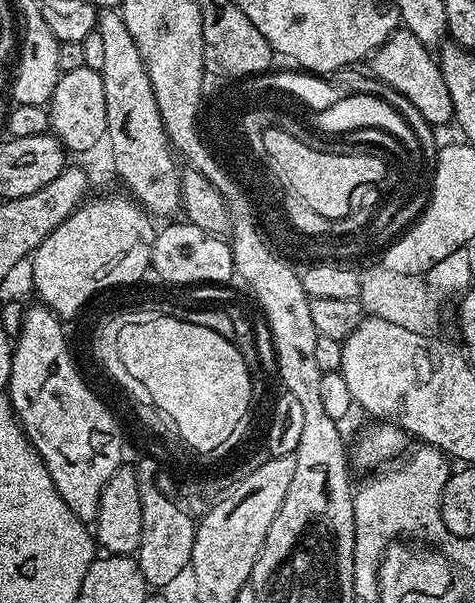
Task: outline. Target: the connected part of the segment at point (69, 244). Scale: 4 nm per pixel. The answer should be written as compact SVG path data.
M105 196L102 200L90 199L82 203L62 224L55 226L55 230L51 230L47 238L43 238L41 245L31 254L33 288L37 291L40 303L57 308L59 312L71 313L76 311L78 304L81 304L90 292L101 288L101 285L106 286L108 290L115 290L120 284L133 284L136 280L143 279L145 271L150 271L153 243L158 229L153 228L154 221L150 213L134 199L125 196Z

